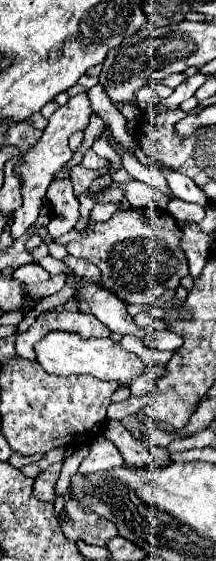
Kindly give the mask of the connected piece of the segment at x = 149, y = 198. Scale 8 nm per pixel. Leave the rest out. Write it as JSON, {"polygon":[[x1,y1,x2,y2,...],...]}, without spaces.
{"polygon":[[132,180,132,182,117,183,111,182,110,188,121,187,126,190,128,194,128,202,134,206,134,208,166,208,166,204,170,202,168,196,160,194,156,188,144,184,144,182,138,182,138,180]]}

